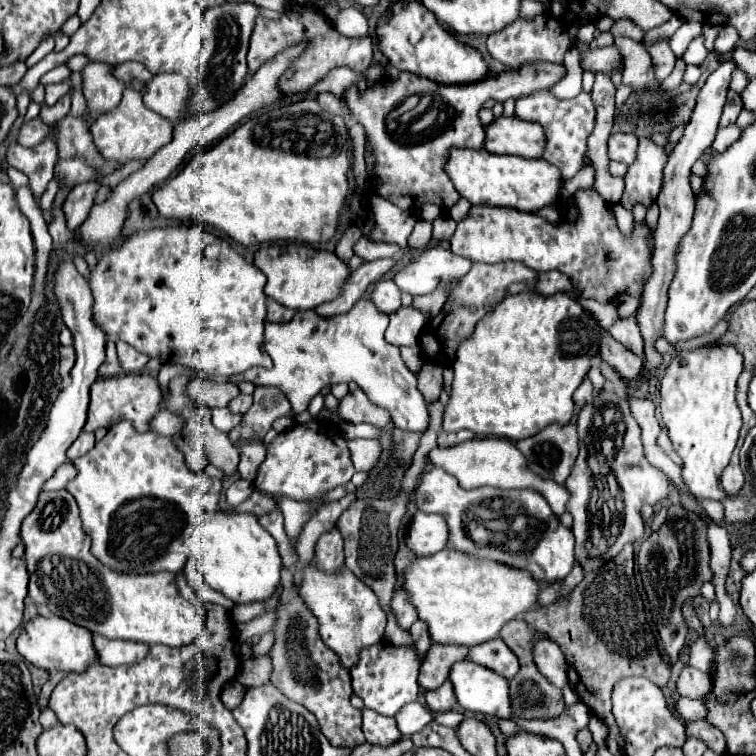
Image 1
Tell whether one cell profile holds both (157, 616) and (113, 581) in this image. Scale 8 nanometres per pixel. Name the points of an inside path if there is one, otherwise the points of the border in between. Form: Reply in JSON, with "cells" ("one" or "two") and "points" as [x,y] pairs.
{"cells":"one","points":[[146,601],[123,605]]}

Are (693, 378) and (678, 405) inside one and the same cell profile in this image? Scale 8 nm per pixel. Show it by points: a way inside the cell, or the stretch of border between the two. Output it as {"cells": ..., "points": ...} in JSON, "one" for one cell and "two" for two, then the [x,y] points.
{"cells":"one","points":[[683,408]]}

